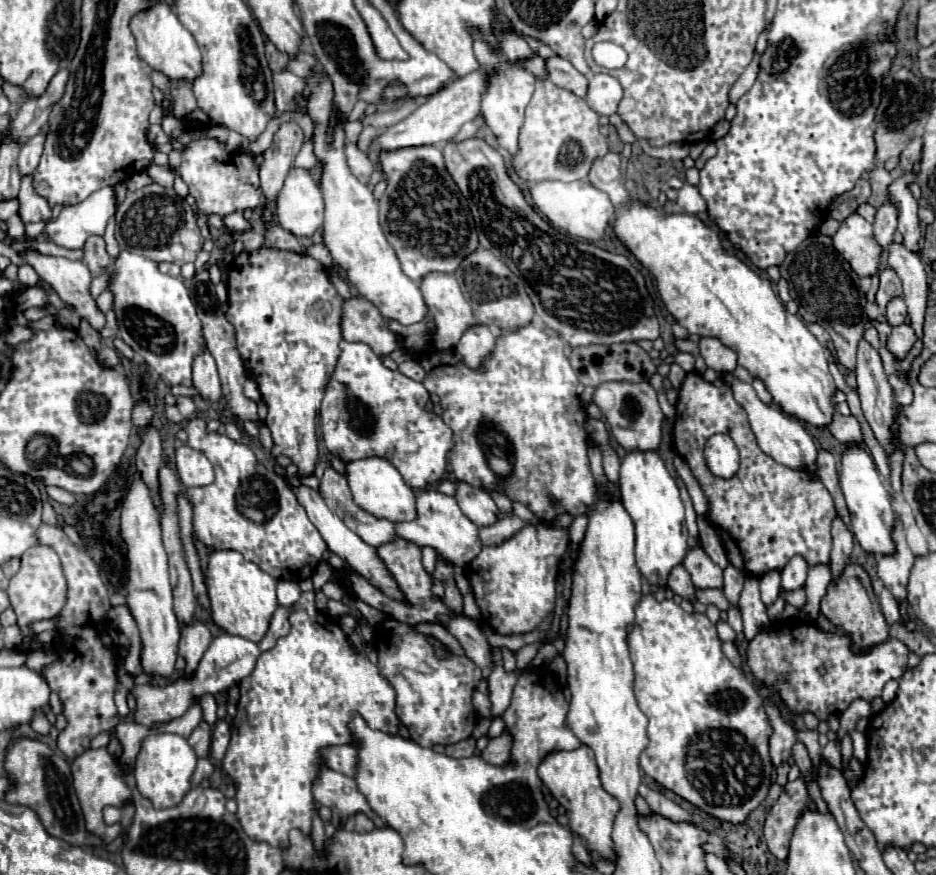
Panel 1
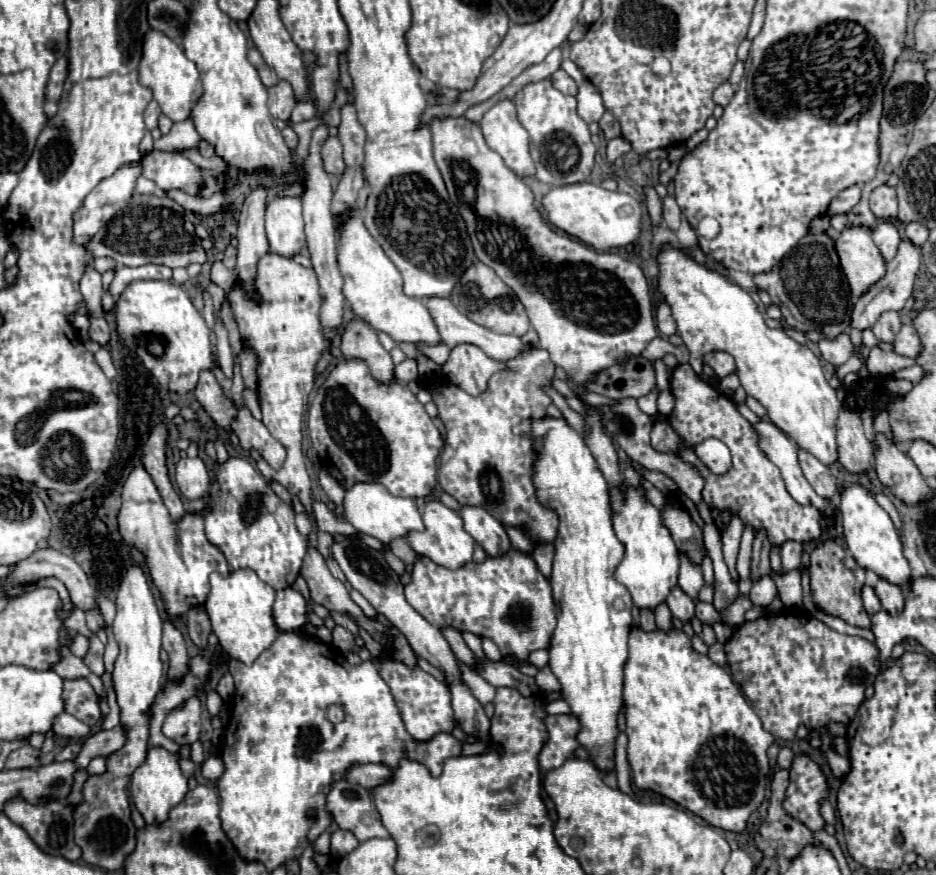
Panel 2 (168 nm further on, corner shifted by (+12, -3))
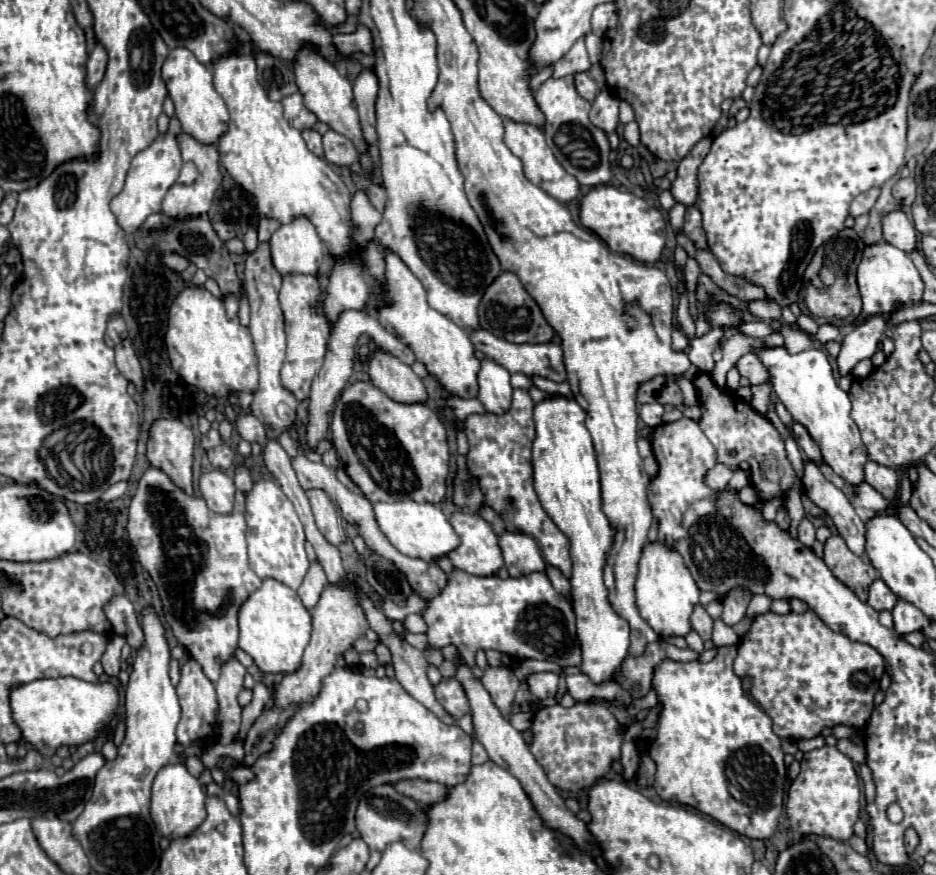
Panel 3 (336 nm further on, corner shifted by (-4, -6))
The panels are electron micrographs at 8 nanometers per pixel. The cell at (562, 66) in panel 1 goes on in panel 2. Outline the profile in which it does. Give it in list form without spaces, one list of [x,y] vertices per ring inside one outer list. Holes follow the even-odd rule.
[[[562,69],[554,71],[550,79],[552,79],[552,85],[554,85],[558,91],[562,91],[562,93],[566,93],[566,95],[576,95],[576,83],[574,83],[572,77],[570,77],[568,73],[564,73]]]

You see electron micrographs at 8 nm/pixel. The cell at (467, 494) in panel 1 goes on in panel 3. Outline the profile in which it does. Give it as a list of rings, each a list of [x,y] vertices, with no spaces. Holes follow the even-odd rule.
[[[504,532],[500,534],[500,546],[512,578],[520,578],[532,572],[546,572],[540,548],[532,536],[520,532]]]

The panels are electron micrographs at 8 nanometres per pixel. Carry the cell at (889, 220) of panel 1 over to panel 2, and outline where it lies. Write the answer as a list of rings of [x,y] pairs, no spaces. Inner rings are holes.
[[[882,185],[878,189],[872,191],[870,195],[870,209],[872,213],[882,219],[882,221],[892,221],[898,213],[898,199],[896,199],[896,191],[888,185]]]

